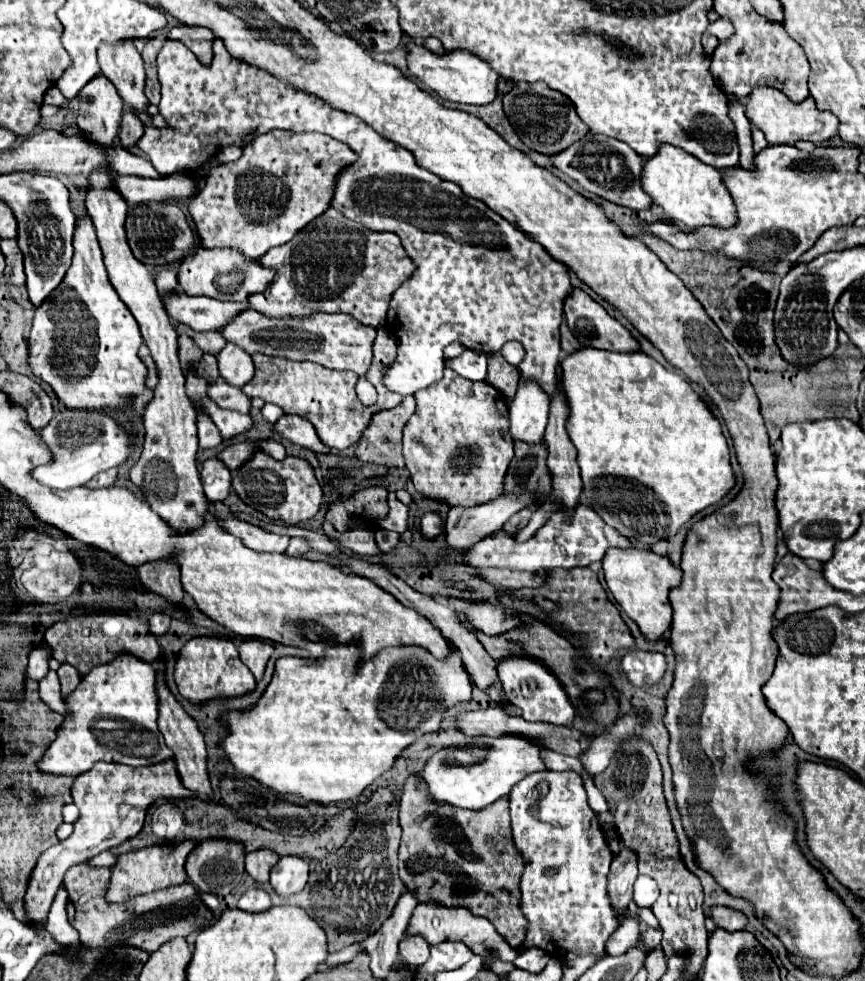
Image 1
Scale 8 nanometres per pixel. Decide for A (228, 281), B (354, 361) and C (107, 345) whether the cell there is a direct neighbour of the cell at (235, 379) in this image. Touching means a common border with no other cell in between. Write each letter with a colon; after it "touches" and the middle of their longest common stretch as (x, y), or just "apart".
A: apart
B: touches (240, 347)
C: apart

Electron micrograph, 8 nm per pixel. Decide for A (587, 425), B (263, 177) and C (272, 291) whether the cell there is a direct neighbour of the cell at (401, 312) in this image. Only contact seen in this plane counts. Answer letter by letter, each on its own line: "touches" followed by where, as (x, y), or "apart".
A: touches (559, 366)
B: touches (319, 133)
C: touches (401, 245)

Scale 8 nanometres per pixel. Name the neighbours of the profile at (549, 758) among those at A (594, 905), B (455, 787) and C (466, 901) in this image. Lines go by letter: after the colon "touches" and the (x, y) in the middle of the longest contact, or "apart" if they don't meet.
A: touches (566, 769)
B: touches (540, 759)
C: apart

